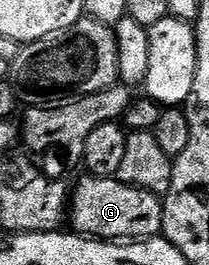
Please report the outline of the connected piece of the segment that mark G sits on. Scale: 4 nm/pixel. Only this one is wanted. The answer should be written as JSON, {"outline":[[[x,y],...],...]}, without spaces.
{"outline":[[[84,177],[70,195],[70,227],[75,234],[105,241],[154,239],[164,229],[164,201],[161,196],[126,185],[116,177]]]}

